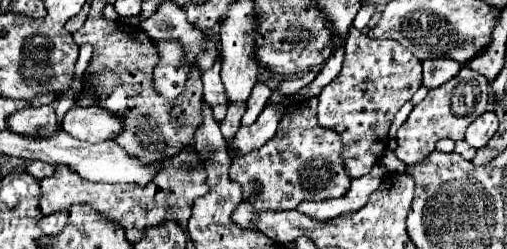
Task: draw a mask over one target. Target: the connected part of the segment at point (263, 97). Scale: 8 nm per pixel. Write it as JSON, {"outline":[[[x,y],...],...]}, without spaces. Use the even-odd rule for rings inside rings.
{"outline":[[[256,83],[256,85],[254,85],[252,99],[250,99],[250,109],[246,109],[240,127],[248,127],[248,125],[252,125],[252,123],[256,121],[256,117],[260,115],[260,111],[264,109],[264,105],[268,103],[270,95],[272,95],[272,89],[270,89],[270,87],[266,87],[266,85],[262,85],[262,83]]]}

